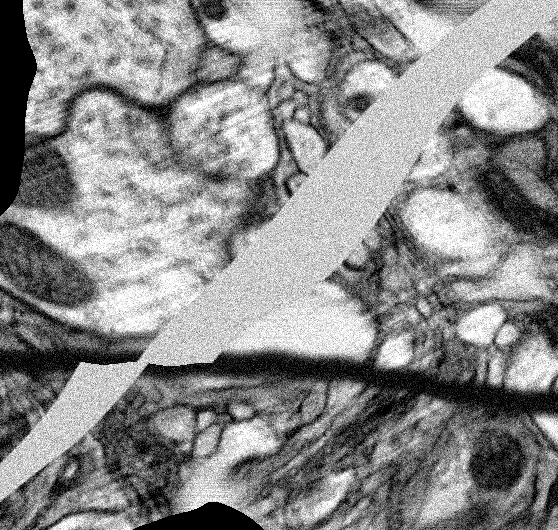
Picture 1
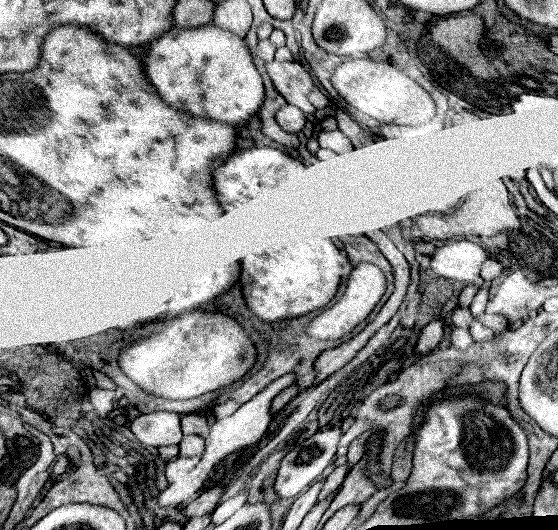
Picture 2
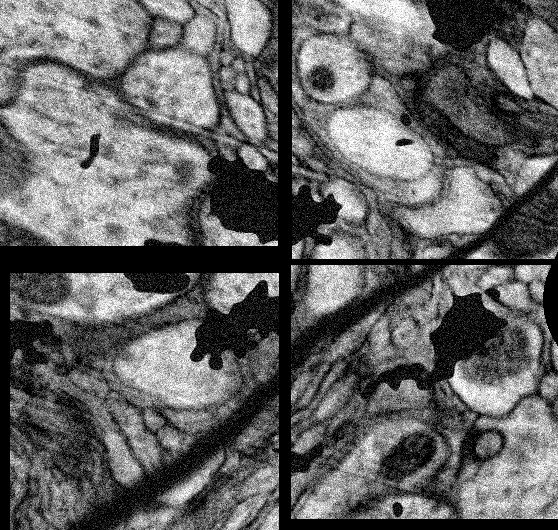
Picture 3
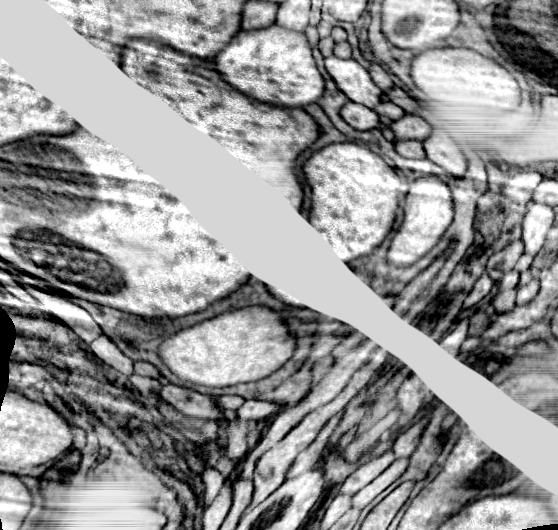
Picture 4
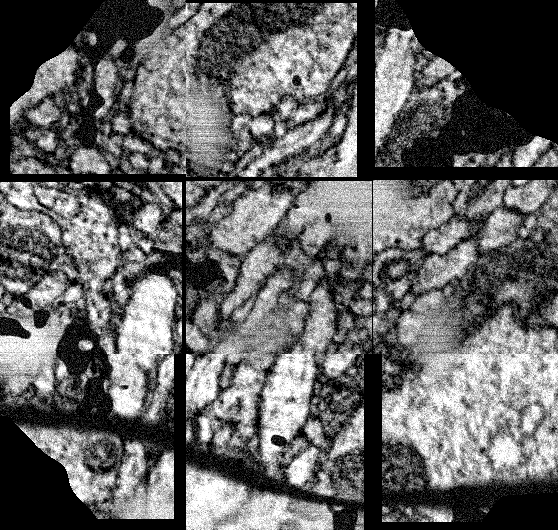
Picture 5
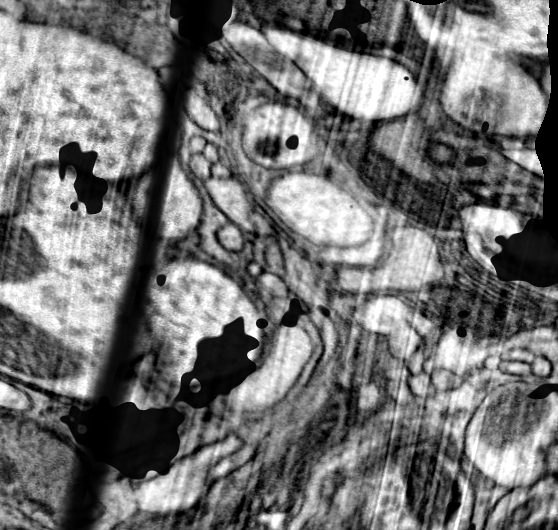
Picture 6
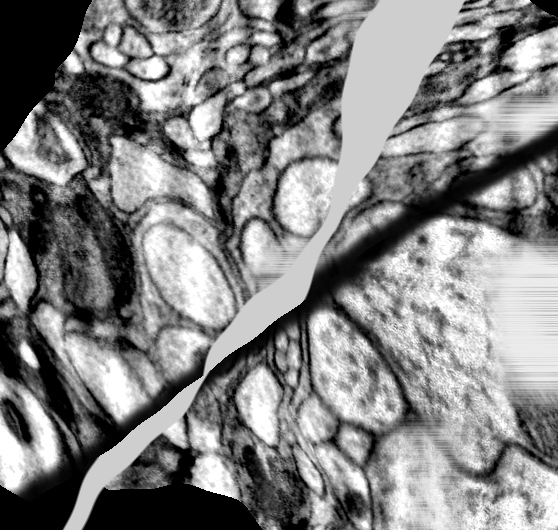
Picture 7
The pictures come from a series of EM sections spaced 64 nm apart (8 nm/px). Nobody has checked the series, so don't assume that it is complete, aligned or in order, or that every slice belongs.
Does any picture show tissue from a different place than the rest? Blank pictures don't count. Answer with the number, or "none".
5

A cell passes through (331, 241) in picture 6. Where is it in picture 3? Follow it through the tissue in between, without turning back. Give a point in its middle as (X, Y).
(378, 141)

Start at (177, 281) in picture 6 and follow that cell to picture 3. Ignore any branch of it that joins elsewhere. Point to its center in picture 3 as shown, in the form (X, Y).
(247, 239)

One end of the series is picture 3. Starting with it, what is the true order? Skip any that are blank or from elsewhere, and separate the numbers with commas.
3, 7, 4, 1, 2, 6

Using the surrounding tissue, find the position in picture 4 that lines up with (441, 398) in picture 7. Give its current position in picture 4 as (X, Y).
(194, 88)

